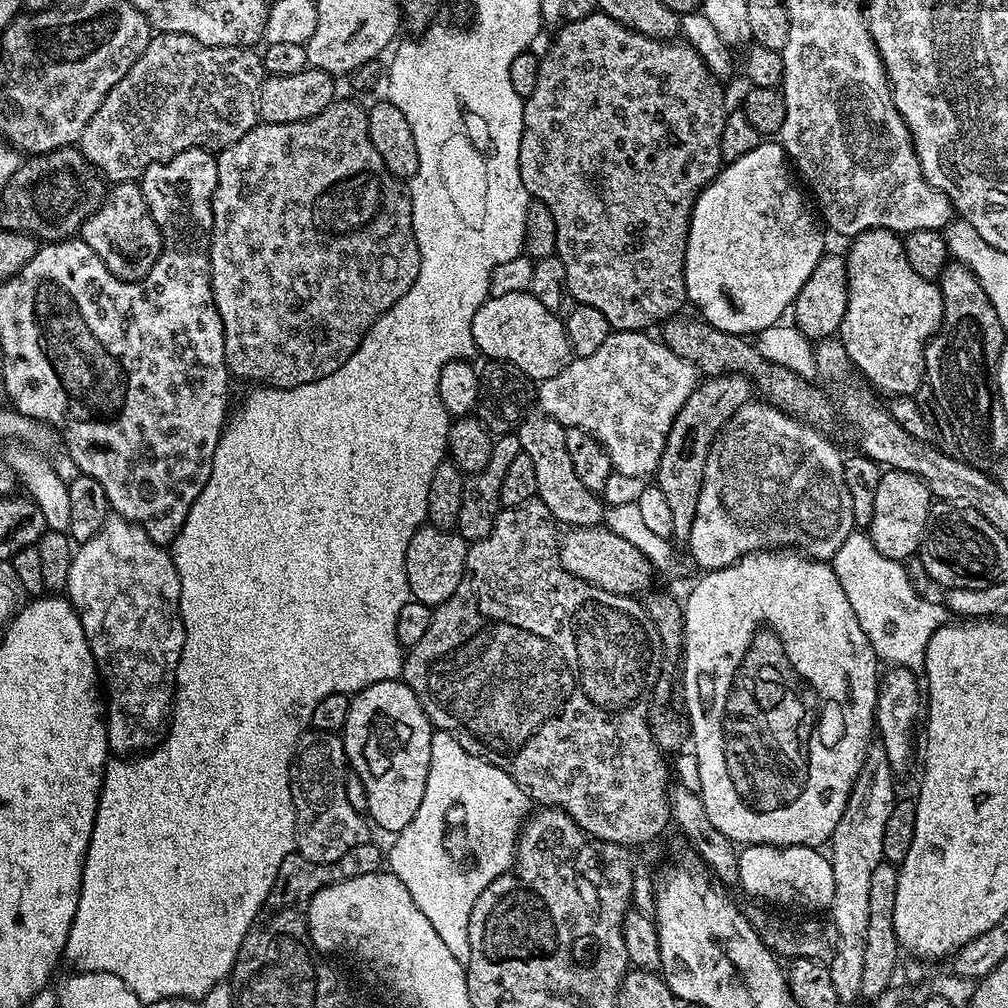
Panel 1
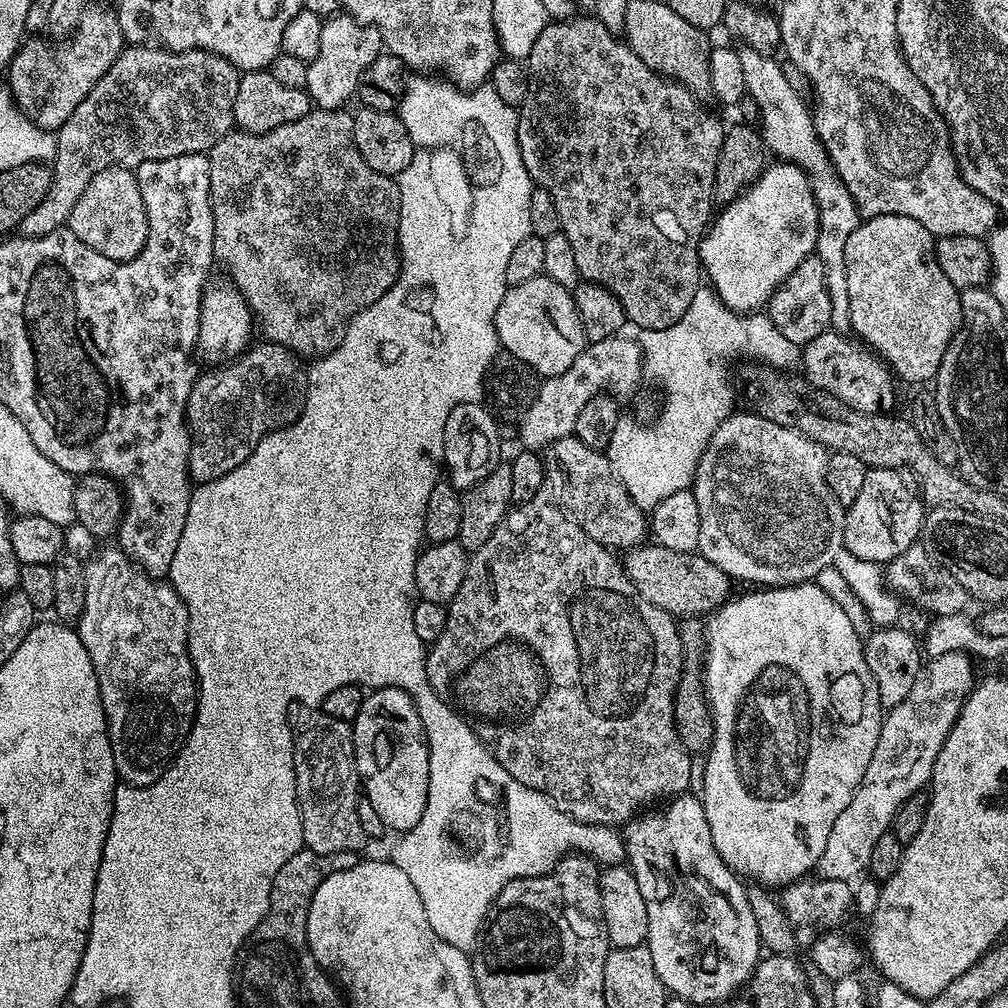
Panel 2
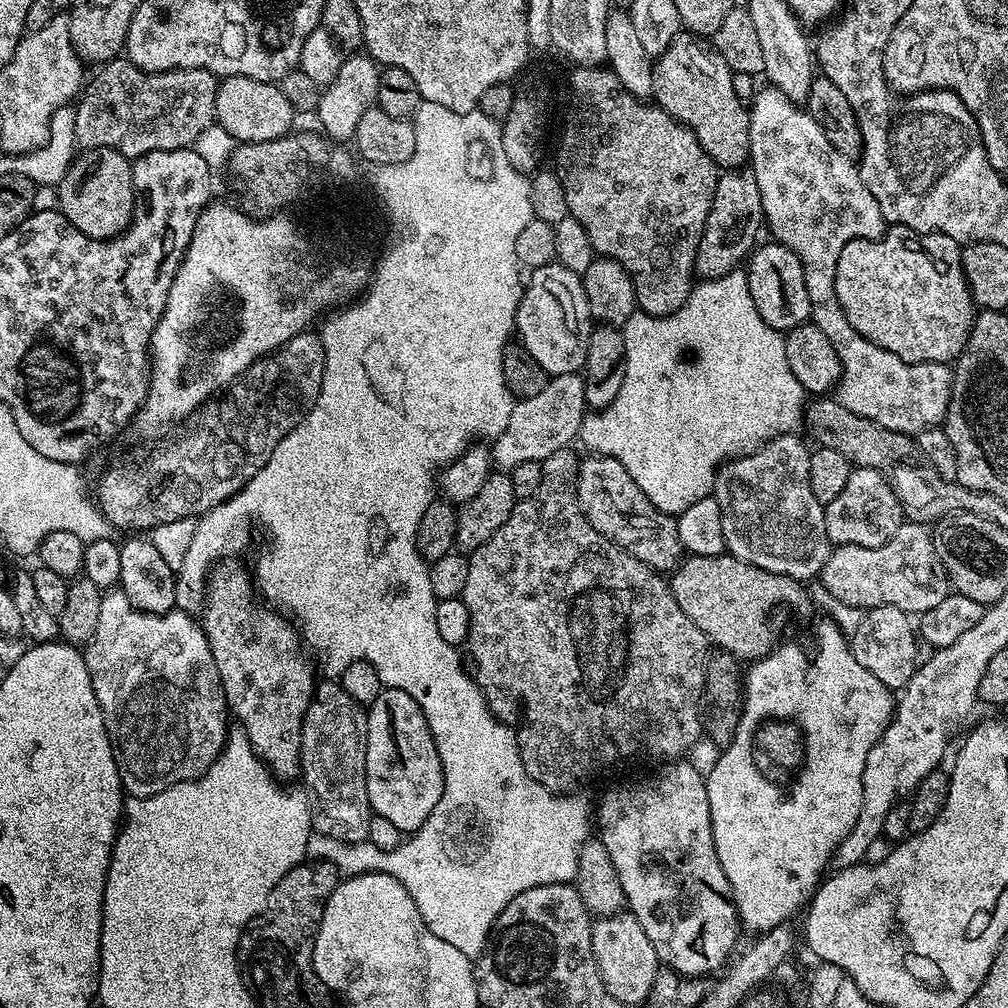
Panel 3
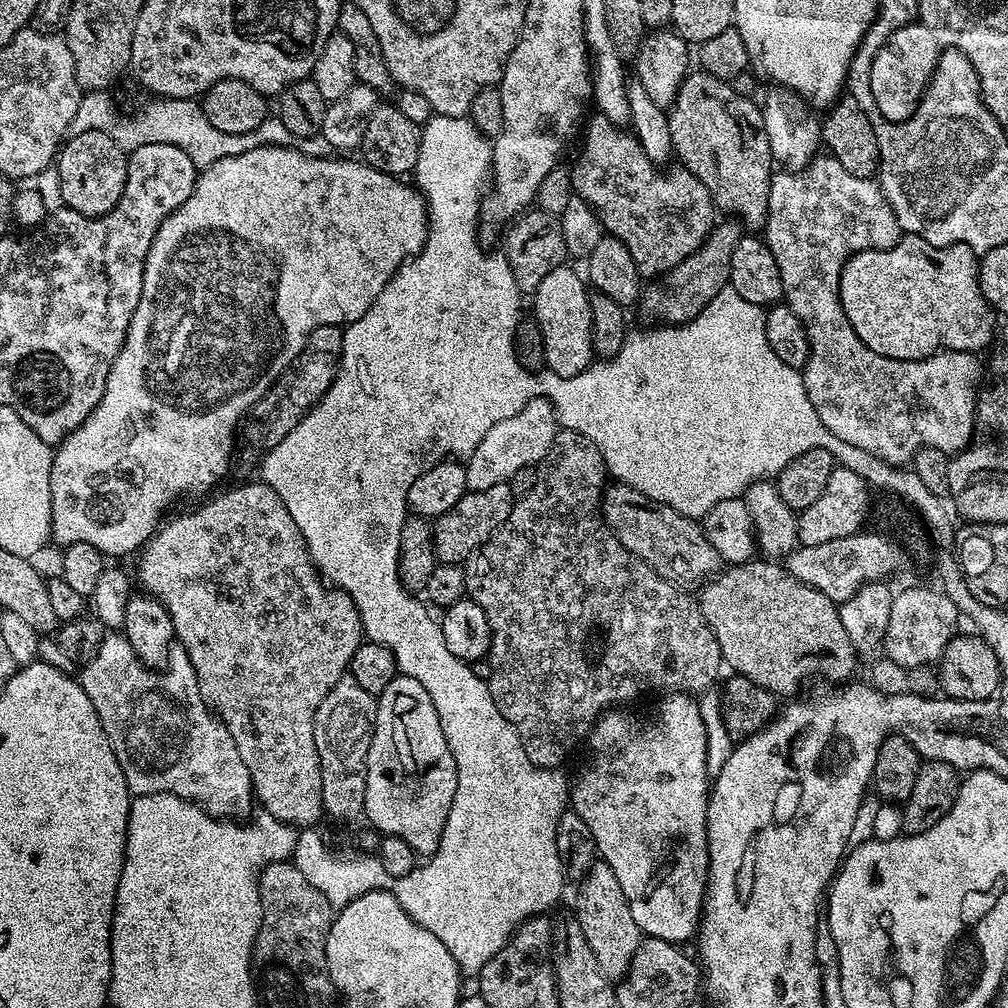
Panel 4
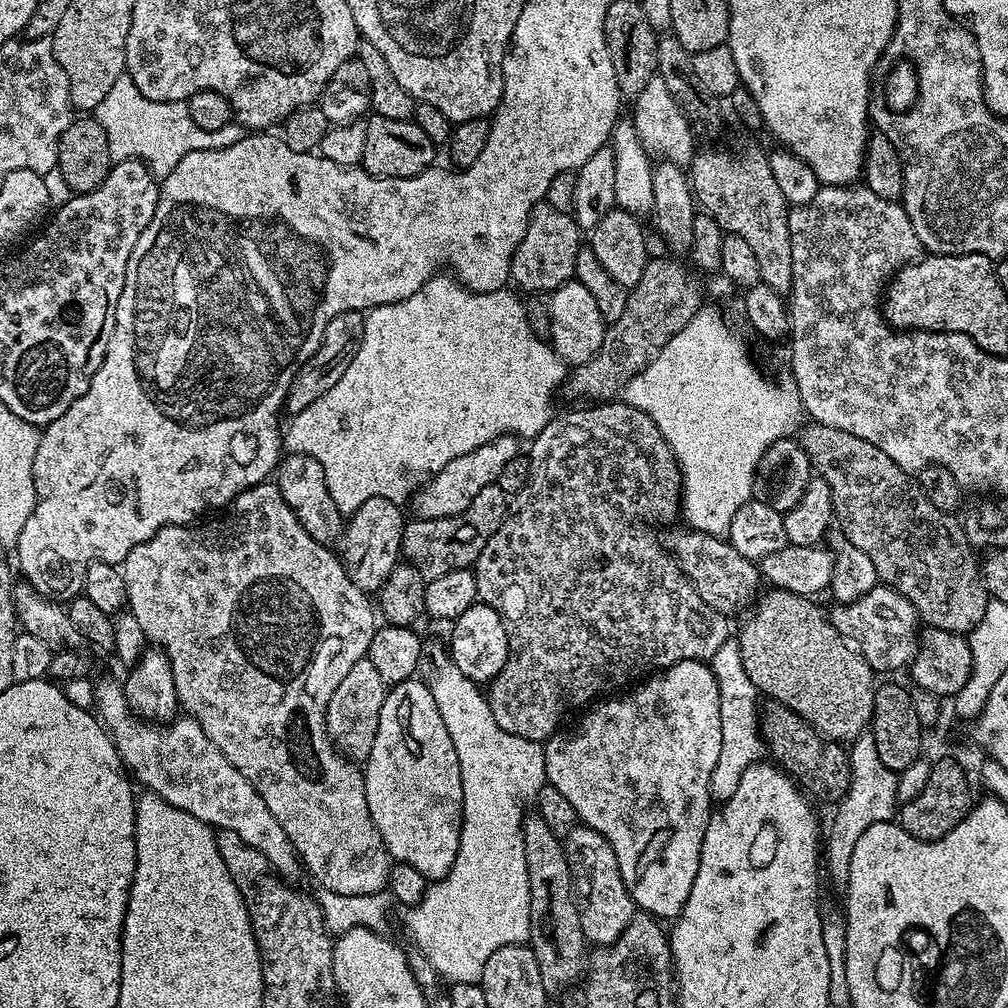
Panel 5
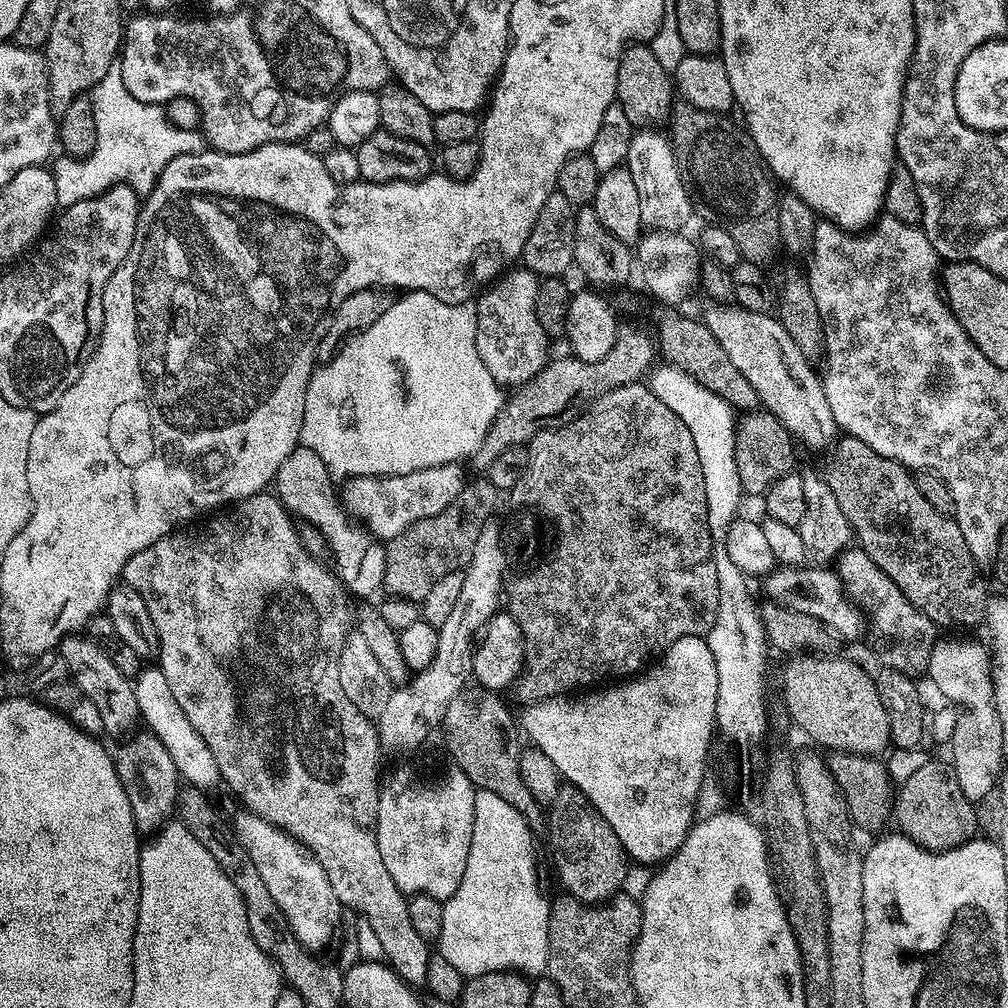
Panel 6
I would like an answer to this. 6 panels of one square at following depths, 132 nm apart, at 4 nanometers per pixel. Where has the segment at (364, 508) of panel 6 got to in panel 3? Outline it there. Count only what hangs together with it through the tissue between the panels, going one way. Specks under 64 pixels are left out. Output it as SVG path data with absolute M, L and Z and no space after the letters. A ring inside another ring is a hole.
M571 372L551 377L547 386L539 394L534 394L534 398L516 400L513 403L506 430L502 430L502 434L495 437L490 448L495 467L510 470L518 466L518 462L543 462L558 449L568 448L571 440L577 439L585 415L583 375L580 372Z

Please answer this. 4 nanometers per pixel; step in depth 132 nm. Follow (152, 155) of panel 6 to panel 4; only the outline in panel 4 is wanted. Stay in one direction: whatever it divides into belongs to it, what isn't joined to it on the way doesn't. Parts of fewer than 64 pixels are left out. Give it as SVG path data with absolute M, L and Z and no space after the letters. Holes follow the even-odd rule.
M104 90L85 91L80 97L78 114L74 114L74 125L87 126L110 134L126 154L130 154L138 146L169 144L178 146L178 150L186 150L186 154L190 154L190 158L197 166L207 166L222 158L246 154L248 150L254 150L258 146L286 148L294 140L290 130L286 130L286 126L276 114L268 115L262 126L258 126L258 130L250 130L250 134L222 134L222 130L210 126L203 107L192 98L186 100L152 98L145 108L138 109L133 116L120 116L116 120L116 104L108 95L109 93Z

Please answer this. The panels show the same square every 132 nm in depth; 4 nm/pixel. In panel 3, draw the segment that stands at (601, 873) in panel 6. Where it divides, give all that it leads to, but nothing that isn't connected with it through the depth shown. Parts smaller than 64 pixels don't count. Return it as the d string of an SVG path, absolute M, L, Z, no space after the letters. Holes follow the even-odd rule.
M625 910L599 917L592 926L592 945L596 965L608 993L625 1006L643 1005L662 965L650 938L646 938L642 926L632 917L632 913Z

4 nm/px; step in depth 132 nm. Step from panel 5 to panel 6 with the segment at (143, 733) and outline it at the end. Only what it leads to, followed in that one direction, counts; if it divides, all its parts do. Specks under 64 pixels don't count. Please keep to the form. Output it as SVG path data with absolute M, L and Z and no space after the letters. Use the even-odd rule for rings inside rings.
M240 810L236 817L231 817L230 827L242 850L250 854L250 862L258 866L258 874L262 874L266 890L270 890L274 902L278 902L278 910L282 910L298 942L309 950L326 947L340 924L340 912L342 913L340 899L330 887L330 878L326 878L326 870L322 870L312 853L290 833L266 822L266 818L258 814Z

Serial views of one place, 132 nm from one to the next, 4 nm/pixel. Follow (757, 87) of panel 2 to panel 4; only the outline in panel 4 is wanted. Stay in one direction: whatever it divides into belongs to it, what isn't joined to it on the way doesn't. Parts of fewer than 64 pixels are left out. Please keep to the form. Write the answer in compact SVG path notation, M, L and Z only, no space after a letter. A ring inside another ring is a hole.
M831 154L817 155L816 159L800 172L777 171L770 182L770 206L768 207L768 221L762 229L762 239L768 245L768 249L774 254L774 262L778 262L778 274L782 274L782 286L784 287L784 300L788 308L798 314L802 326L808 335L810 342L810 354L808 360L803 366L802 375L806 394L810 402L814 402L814 410L818 410L818 418L822 418L822 426L830 430L842 442L850 446L858 446L862 450L870 450L870 454L883 456L887 464L893 466L904 466L912 459L920 448L937 448L949 454L961 452L972 443L972 428L976 424L976 398L982 387L980 380L980 356L971 352L935 352L932 356L927 356L925 360L895 360L886 358L882 354L874 354L854 334L854 326L850 326L850 318L846 318L846 310L842 310L840 301L840 275L846 266L848 259L854 254L865 252L866 250L882 250L894 246L900 241L902 229L900 223L896 221L894 210L889 206L887 198L880 190L879 183L872 180L863 180L854 178L854 174L849 174L842 167L842 162L838 162Z

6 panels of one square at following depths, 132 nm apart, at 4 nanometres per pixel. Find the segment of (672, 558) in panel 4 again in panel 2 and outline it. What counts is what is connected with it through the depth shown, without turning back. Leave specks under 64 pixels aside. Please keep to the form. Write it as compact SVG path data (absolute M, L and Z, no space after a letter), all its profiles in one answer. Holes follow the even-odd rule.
M575 434L563 436L548 445L546 468L551 487L553 484L560 491L559 503L587 536L609 550L631 550L645 543L650 532L649 517L632 501L603 451L586 446Z

